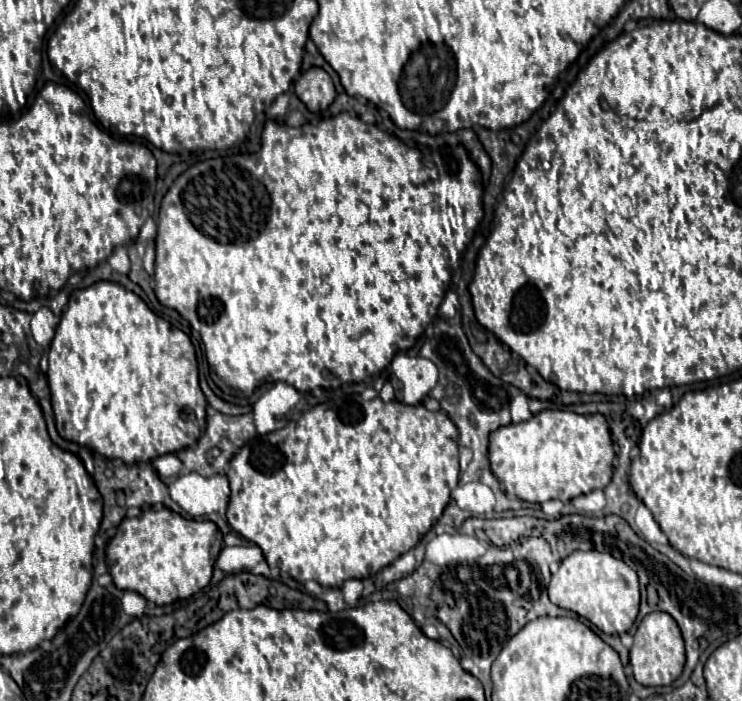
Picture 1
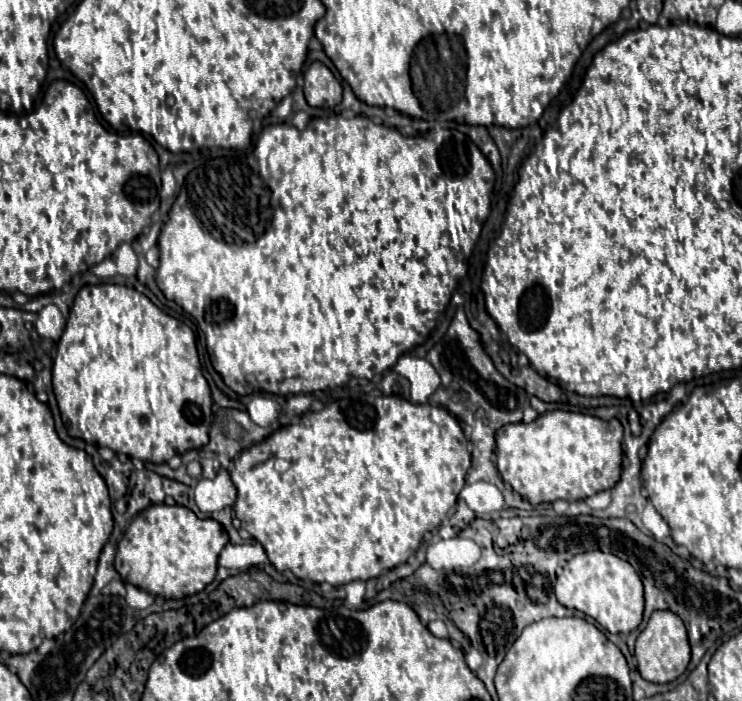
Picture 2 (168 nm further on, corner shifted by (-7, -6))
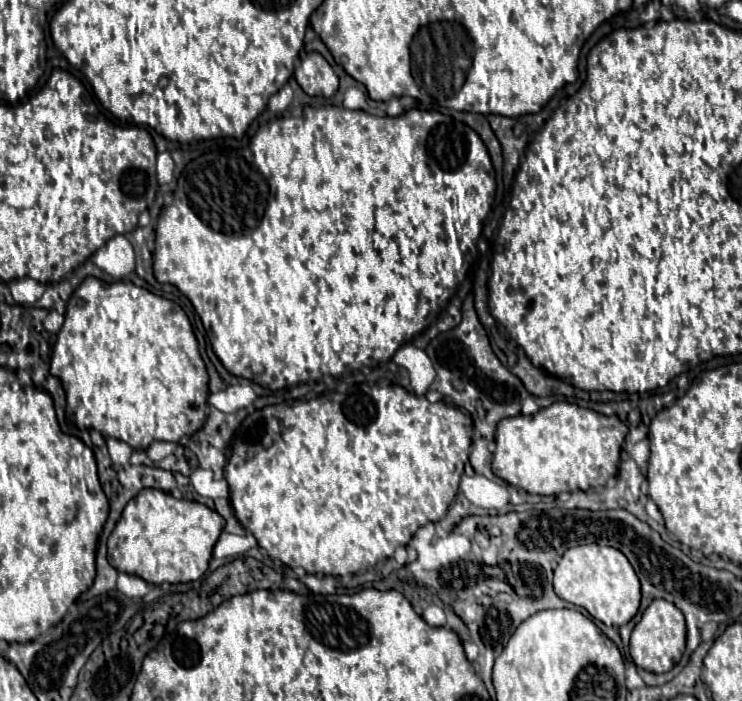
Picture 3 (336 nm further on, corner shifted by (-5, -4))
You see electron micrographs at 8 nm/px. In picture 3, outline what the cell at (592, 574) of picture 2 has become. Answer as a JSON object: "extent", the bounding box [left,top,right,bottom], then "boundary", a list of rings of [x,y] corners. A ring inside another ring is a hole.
{"extent":[554,544,640,626],"boundary":[[[586,544],[566,550],[554,570],[554,590],[562,600],[588,610],[606,626],[628,624],[640,608],[640,582],[634,568],[620,550],[608,546]]]}

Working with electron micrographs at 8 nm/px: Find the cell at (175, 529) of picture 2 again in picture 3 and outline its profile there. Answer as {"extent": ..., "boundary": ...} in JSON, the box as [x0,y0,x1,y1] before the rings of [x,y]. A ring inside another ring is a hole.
{"extent":[108,490,224,584],"boundary":[[[142,490],[128,502],[108,538],[108,562],[148,584],[194,582],[208,570],[212,548],[224,530],[224,518],[194,500],[174,498],[162,490]]]}

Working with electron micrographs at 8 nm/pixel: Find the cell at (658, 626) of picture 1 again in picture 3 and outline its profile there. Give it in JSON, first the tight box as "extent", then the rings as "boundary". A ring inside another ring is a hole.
{"extent":[630,600,686,674],"boundary":[[[654,600],[646,612],[642,614],[642,620],[634,626],[630,636],[630,656],[634,664],[646,672],[664,674],[674,668],[674,664],[680,662],[686,648],[686,626],[682,612],[666,600]]]}

